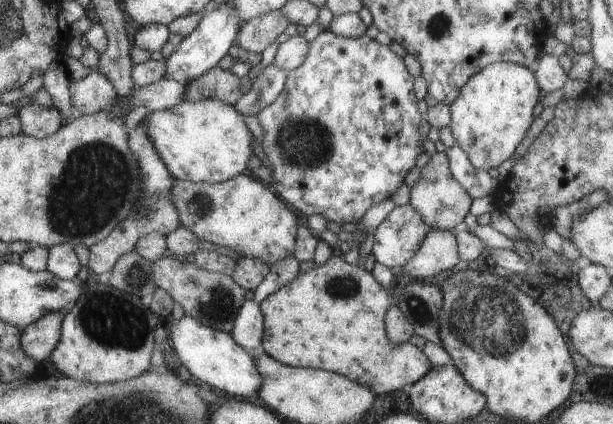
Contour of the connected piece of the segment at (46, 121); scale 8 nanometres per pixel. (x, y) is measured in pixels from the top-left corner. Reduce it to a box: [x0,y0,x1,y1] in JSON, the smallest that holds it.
[17,102,65,139]

